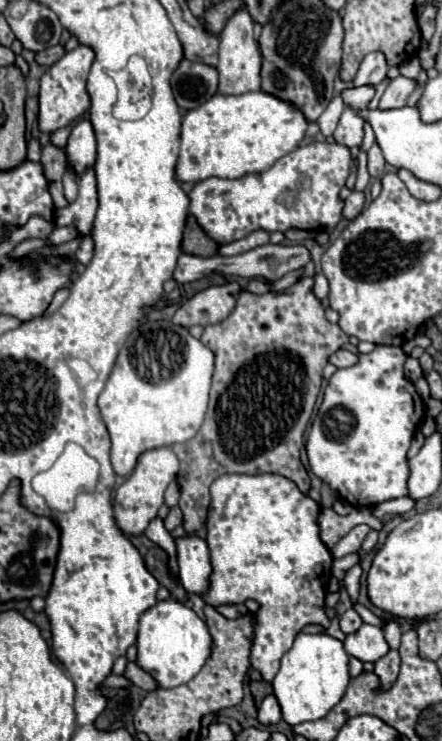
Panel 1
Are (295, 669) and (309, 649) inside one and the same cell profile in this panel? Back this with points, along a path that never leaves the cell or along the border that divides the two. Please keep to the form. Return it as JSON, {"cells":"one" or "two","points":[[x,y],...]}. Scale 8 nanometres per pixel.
{"cells":"one","points":[[299,659]]}

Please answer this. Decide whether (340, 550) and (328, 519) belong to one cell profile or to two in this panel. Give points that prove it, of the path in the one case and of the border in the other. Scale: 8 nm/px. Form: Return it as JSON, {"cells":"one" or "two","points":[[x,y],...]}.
{"cells":"two","points":[[331,550],[353,527],[365,524],[370,527],[370,530]]}

